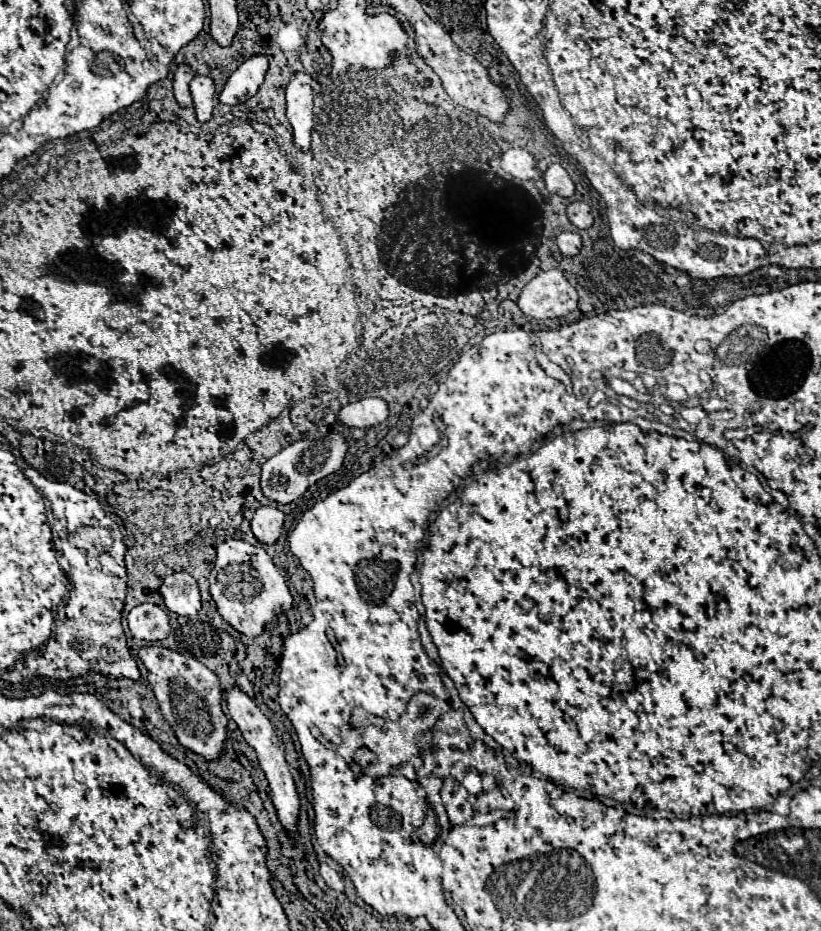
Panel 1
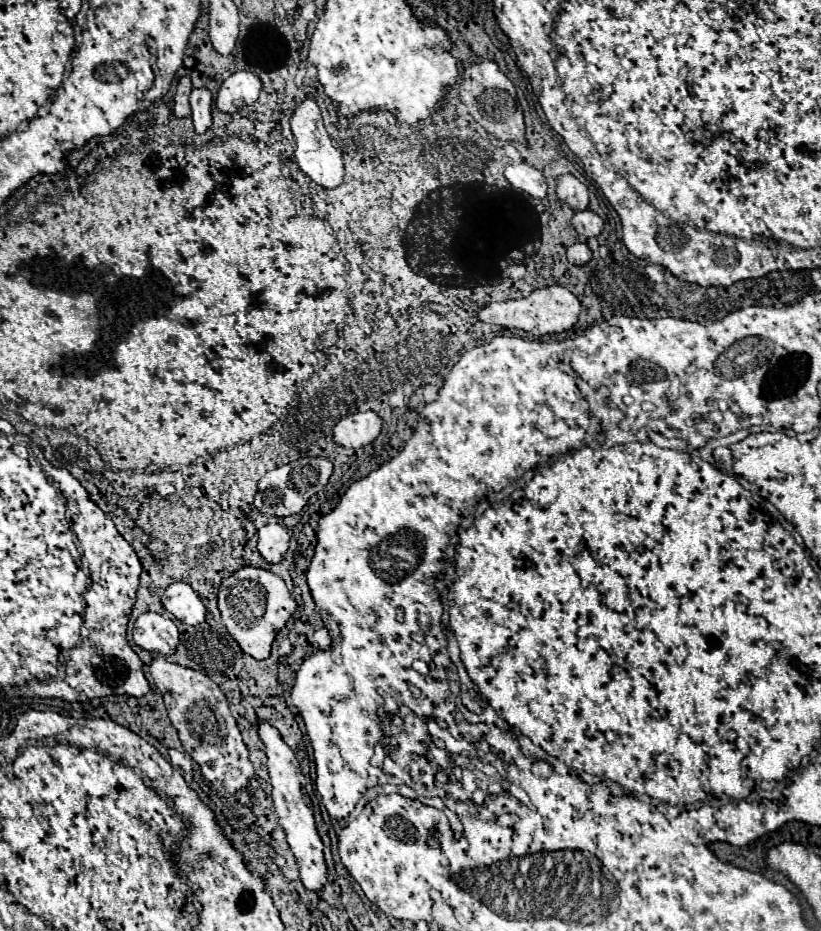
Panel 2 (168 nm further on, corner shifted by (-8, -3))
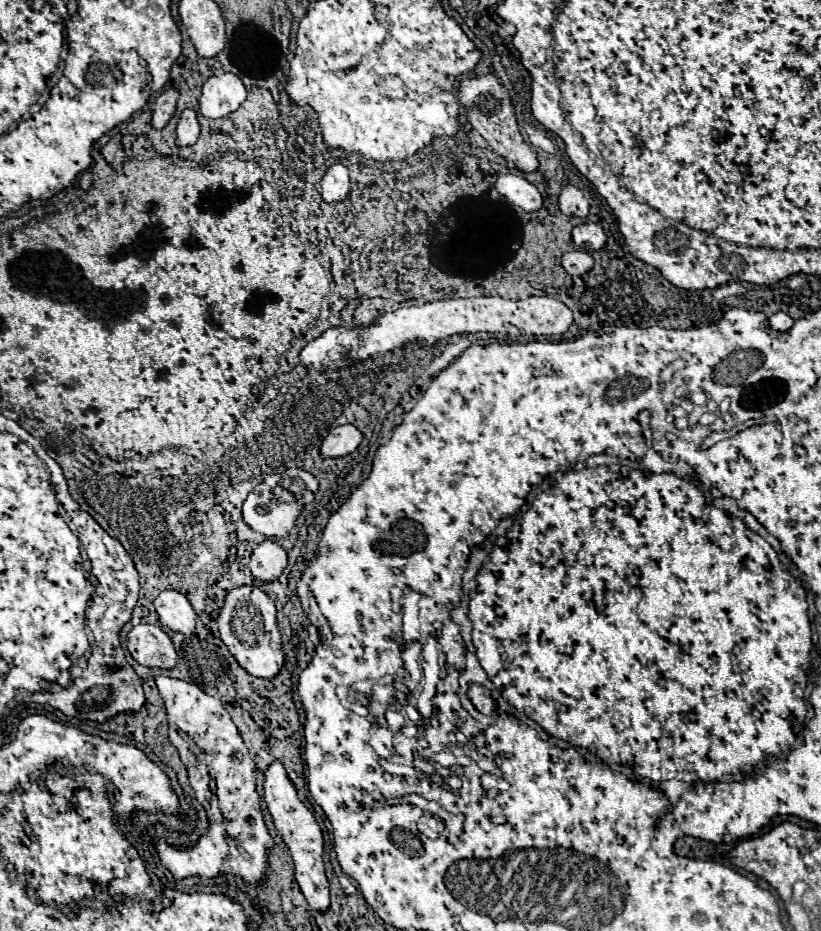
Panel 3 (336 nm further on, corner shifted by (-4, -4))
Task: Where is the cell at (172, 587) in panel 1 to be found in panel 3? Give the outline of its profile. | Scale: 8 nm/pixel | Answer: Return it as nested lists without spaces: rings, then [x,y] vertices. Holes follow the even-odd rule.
[[[164,590],[154,600],[154,608],[162,626],[190,636],[196,626],[196,612],[190,600],[178,590]]]

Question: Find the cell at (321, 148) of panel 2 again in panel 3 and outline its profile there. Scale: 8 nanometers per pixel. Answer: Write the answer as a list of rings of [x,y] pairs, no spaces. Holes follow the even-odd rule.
[[[336,162],[320,178],[320,194],[326,202],[338,202],[338,200],[344,200],[348,196],[348,192],[350,192],[348,168],[344,164]]]

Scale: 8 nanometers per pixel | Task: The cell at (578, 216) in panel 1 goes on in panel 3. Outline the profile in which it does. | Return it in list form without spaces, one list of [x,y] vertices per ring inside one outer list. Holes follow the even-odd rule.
[[[586,222],[572,230],[574,244],[588,250],[600,250],[606,244],[606,234],[598,222]]]

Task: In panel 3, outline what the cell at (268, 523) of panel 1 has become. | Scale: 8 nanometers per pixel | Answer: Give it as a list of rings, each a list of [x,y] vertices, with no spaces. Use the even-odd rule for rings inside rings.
[[[266,538],[260,542],[250,558],[250,570],[258,580],[276,580],[288,564],[288,554],[278,540]]]

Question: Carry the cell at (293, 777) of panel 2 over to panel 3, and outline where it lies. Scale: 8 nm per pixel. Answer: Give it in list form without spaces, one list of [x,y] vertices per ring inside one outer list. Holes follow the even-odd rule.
[[[272,762],[264,772],[264,802],[268,806],[268,812],[272,814],[274,826],[278,828],[284,844],[290,848],[290,854],[294,858],[296,866],[296,882],[306,896],[308,904],[314,910],[328,910],[330,906],[330,892],[328,892],[328,878],[324,874],[324,862],[322,862],[322,850],[324,850],[324,838],[322,830],[314,818],[314,814],[302,804],[302,800],[296,794],[296,788],[292,780],[288,778],[288,772],[282,762]]]

